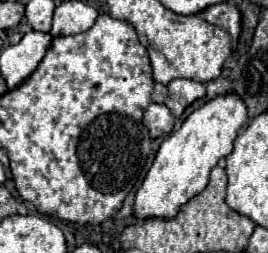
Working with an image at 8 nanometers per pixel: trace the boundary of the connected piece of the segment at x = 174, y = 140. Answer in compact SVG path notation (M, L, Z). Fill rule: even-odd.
M237 95L215 97L203 103L199 109L195 109L183 121L181 129L161 143L155 161L135 195L133 215L137 219L177 217L179 209L207 187L209 173L219 163L219 159L227 157L233 151L233 141L245 121L247 109Z

